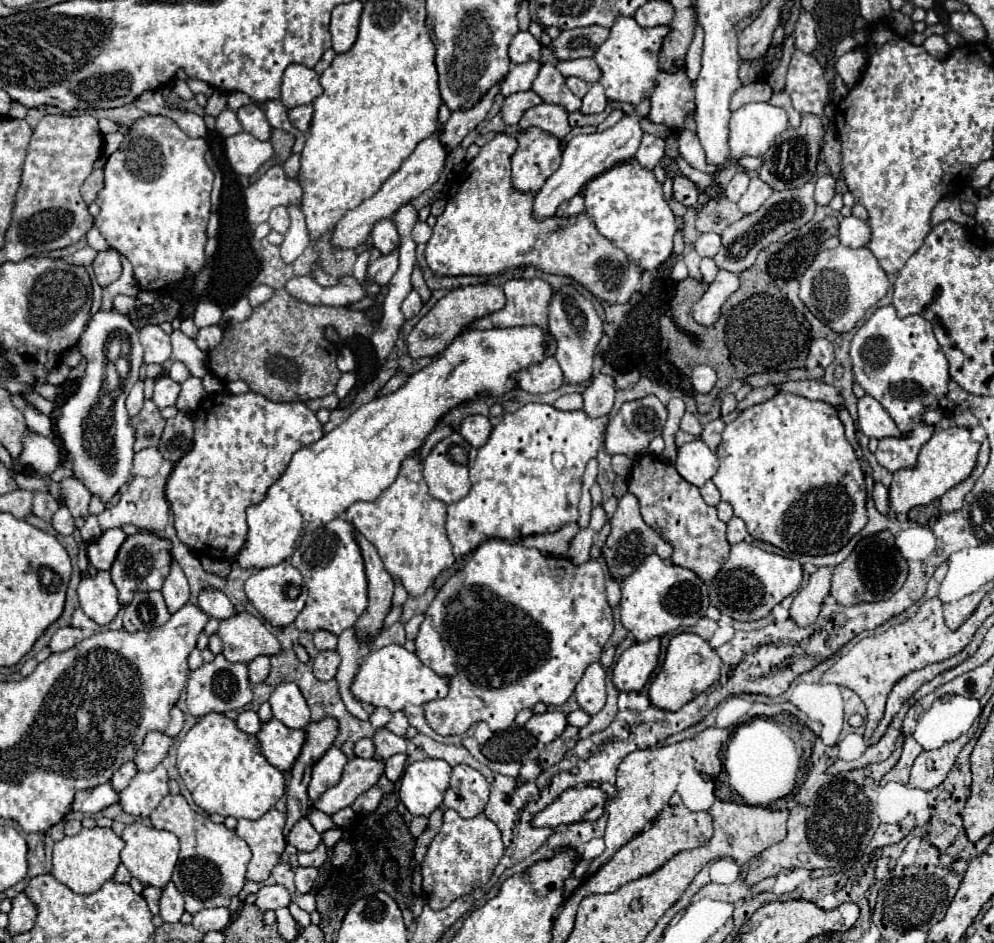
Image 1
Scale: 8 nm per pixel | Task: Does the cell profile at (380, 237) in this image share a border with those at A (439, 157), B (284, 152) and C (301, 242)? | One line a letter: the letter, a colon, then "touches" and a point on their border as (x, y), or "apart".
A: touches (373, 226)
B: apart
C: apart

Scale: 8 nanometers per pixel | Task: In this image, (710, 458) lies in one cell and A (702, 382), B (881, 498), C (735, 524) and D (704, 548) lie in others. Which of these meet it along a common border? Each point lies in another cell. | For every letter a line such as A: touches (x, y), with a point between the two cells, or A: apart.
A: apart
B: apart
C: apart
D: touches (683, 478)

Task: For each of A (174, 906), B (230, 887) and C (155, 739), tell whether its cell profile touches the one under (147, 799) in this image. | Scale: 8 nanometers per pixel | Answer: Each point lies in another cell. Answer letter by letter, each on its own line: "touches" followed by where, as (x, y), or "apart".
A: apart
B: touches (157, 805)
C: touches (152, 769)

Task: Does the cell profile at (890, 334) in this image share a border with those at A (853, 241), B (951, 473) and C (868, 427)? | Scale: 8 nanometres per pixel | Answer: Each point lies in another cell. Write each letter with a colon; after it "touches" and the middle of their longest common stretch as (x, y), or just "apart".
A: apart
B: touches (917, 454)
C: touches (889, 415)

